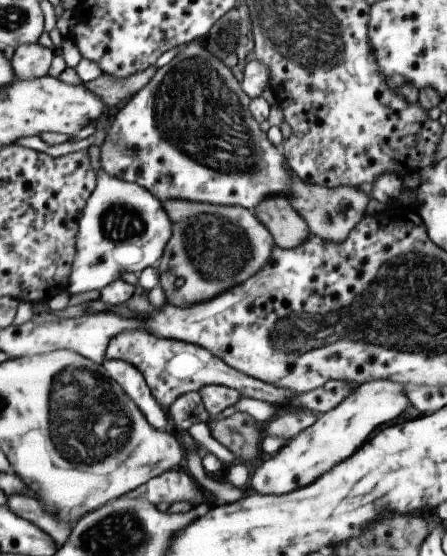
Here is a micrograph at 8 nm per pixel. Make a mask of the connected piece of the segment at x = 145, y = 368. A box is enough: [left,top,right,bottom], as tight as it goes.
[105,329,299,409]

